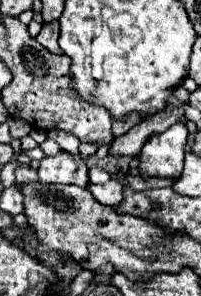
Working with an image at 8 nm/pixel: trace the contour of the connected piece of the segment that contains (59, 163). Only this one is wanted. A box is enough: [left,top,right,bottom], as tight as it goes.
[38,152,88,188]

